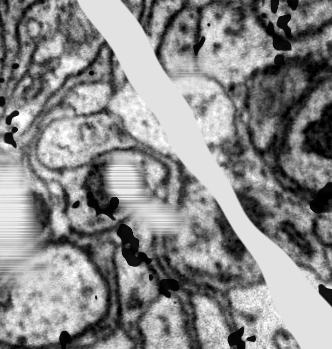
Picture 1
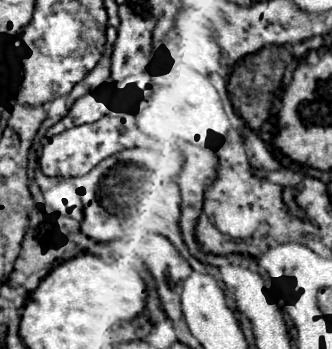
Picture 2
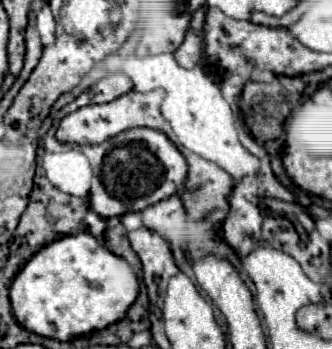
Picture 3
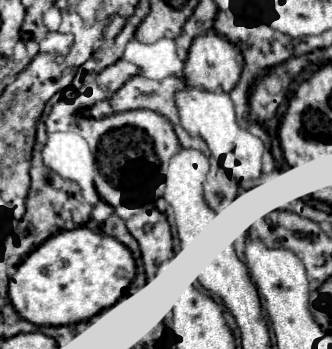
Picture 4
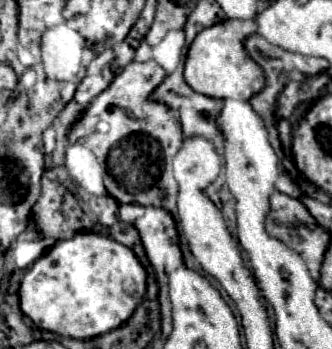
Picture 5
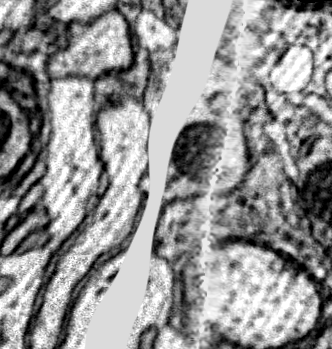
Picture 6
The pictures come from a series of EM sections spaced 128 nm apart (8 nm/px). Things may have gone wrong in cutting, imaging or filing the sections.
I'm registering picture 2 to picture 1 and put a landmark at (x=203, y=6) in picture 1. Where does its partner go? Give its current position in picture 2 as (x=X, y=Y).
(x=168, y=16)

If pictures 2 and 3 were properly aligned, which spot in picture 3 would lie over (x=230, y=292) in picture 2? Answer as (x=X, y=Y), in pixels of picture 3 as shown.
(x=208, y=307)

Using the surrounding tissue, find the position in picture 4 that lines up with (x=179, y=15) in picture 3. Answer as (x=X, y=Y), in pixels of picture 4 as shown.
(x=176, y=10)

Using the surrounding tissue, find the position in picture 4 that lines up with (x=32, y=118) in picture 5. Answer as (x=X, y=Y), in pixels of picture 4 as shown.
(x=25, y=106)

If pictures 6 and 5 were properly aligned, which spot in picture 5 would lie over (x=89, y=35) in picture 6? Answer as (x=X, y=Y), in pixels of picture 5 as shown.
(x=234, y=46)

